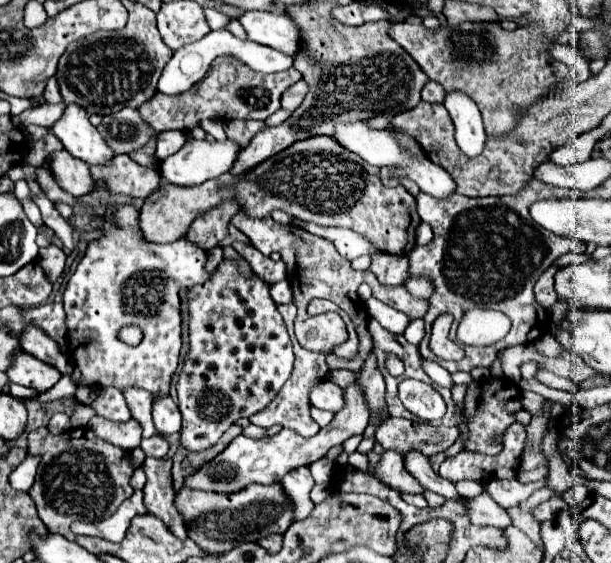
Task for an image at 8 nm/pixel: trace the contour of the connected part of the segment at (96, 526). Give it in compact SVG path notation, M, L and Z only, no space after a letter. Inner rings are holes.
M135 491L121 507L107 519L95 521L95 523L85 523L81 533L89 533L93 537L103 537L109 541L121 541L125 537L125 531L135 515L145 515L147 509L143 505L143 493Z

